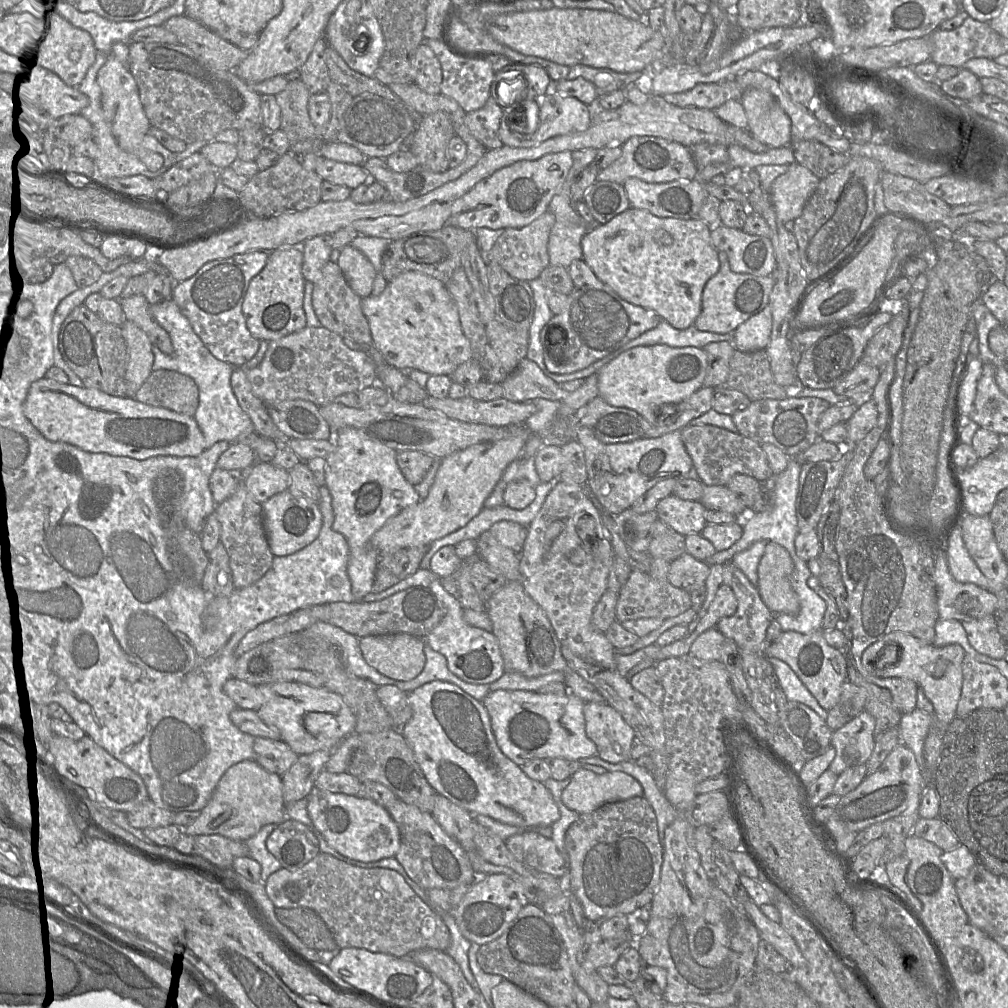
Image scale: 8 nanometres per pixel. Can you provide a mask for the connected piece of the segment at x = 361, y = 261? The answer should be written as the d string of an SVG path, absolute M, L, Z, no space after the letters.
M350 244L342 248L338 261L347 283L361 298L371 295L376 271L368 258Z

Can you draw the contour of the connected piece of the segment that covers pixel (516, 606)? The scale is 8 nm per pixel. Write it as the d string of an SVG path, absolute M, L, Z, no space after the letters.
M508 581L486 602L486 612L492 623L504 661L506 672L516 672L527 677L538 677L552 672L565 675L564 684L568 691L585 703L606 703L601 692L573 671L566 663L561 643L544 610L525 592L521 581Z

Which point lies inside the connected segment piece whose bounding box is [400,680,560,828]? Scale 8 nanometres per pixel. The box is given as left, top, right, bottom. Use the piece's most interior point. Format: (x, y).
(450, 732)

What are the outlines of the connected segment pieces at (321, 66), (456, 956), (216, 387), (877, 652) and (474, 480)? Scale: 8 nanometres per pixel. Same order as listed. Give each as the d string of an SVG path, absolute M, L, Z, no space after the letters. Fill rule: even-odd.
M324 37L316 41L311 54L298 70L300 80L305 84L310 94L326 92L331 78L324 59L324 51L328 47Z
M453 909L452 912L442 914L441 918L450 934L450 945L446 953L460 966L467 982L476 992L479 988L476 985L477 981L470 969L468 960L468 952L472 943L460 932L453 916Z
M172 297L153 304L151 313L168 332L173 345L173 352L165 354L155 344L152 344L154 354L152 369L174 370L190 376L195 381L199 389L199 403L193 417L203 433L205 447L209 448L221 440L232 443L246 434L252 433L254 431L253 423L248 414L240 407L231 387L231 374L235 367L217 359L208 350Z
M892 632L868 646L861 657L866 671L879 678L905 678L914 681L922 688L925 696L932 703L935 718L949 724L956 717L956 709L961 696L963 675L962 662L966 652L957 644L936 647L910 634ZM890 644L890 645L889 645ZM897 645L897 651L891 653L885 648ZM876 665L879 665L877 667Z
M524 424L503 427L514 428L514 431L509 437L474 444L440 459L440 466L427 497L389 518L371 536L371 546L383 554L400 548L430 545L464 527L478 515L507 466L522 456L525 444L532 435Z

